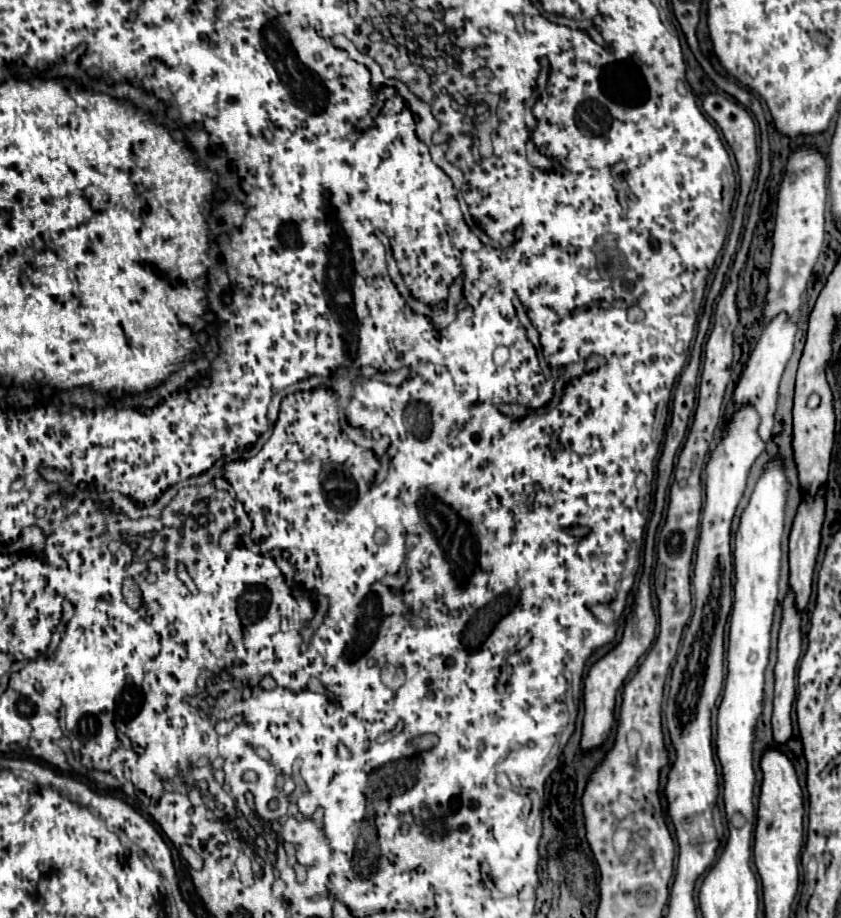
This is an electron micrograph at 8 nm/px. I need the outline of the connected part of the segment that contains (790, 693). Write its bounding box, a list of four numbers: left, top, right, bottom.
[773,590,801,744]

